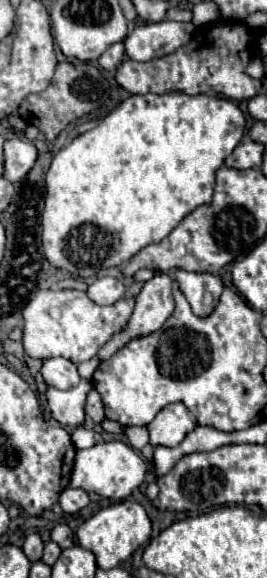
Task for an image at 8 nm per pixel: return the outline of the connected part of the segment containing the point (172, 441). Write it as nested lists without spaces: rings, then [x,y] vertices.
[[[182,402],[164,406],[158,416],[148,424],[152,446],[178,446],[184,436],[198,426],[198,420]]]

